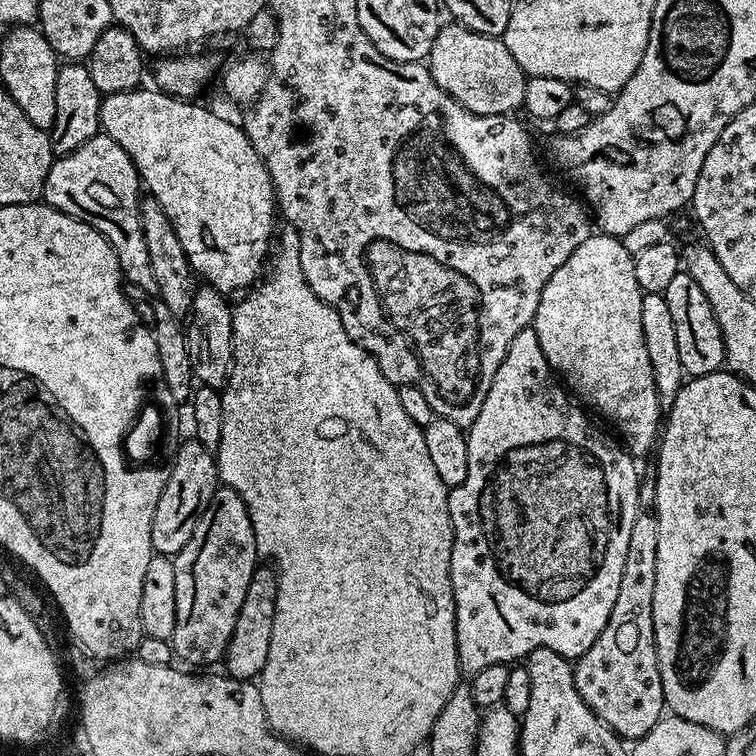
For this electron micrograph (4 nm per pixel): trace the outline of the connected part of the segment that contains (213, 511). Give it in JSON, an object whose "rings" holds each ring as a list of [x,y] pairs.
{"rings":[[[220,486],[216,489],[214,498],[210,498],[210,506],[206,506],[206,510],[194,526],[194,534],[190,534],[190,542],[182,546],[172,565],[176,621],[170,643],[175,659],[185,660],[180,662],[188,666],[216,664],[219,660],[221,663],[225,659],[228,643],[234,634],[234,622],[238,622],[238,610],[242,610],[242,602],[246,602],[246,586],[250,586],[252,576],[258,567],[254,526],[250,522],[246,502],[242,502],[242,498],[233,488]]]}

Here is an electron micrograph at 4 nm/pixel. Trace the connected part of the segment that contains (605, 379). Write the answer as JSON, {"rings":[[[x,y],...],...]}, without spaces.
{"rings":[[[603,234],[589,236],[586,242],[582,242],[582,246],[578,246],[578,250],[574,250],[574,254],[570,254],[570,258],[566,258],[566,262],[562,262],[562,266],[558,266],[558,270],[554,270],[550,282],[546,282],[546,290],[542,290],[542,298],[538,302],[534,327],[538,334],[538,342],[542,346],[542,354],[546,354],[548,365],[552,368],[553,373],[558,374],[559,379],[571,389],[575,399],[581,405],[587,406],[589,409],[596,408],[598,415],[605,416],[620,431],[621,437],[619,436],[619,439],[622,441],[623,447],[633,457],[641,458],[640,456],[646,455],[651,448],[653,451],[657,447],[658,437],[662,432],[662,409],[654,380],[654,370],[650,366],[650,354],[646,354],[646,338],[642,334],[642,298],[644,293],[638,286],[638,278],[634,278],[632,257],[633,255],[626,250],[626,246],[623,245],[620,238]]]}

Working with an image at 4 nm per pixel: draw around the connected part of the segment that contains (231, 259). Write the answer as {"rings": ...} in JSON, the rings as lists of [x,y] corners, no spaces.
{"rings":[[[147,86],[131,88],[129,92],[110,94],[101,99],[100,127],[103,135],[114,138],[114,142],[118,142],[118,146],[122,146],[122,150],[126,150],[126,154],[130,154],[130,158],[136,167],[136,173],[140,175],[143,187],[155,198],[158,206],[162,206],[162,210],[166,210],[166,218],[170,218],[170,222],[174,226],[174,234],[178,234],[178,242],[182,242],[182,250],[186,250],[186,258],[190,262],[193,273],[199,279],[201,276],[204,279],[201,281],[206,282],[207,287],[215,288],[221,294],[229,294],[228,292],[240,294],[253,287],[261,279],[262,273],[265,271],[266,261],[269,259],[270,249],[274,244],[272,227],[275,226],[276,220],[278,221],[276,191],[262,158],[258,158],[258,150],[254,150],[254,146],[250,142],[248,135],[244,133],[243,127],[239,123],[231,124],[226,117],[219,116],[218,113],[211,112],[210,109],[203,108],[202,105],[196,103],[200,102],[181,100],[178,96],[169,96],[167,92],[161,92],[152,86],[149,86],[149,88]]]}

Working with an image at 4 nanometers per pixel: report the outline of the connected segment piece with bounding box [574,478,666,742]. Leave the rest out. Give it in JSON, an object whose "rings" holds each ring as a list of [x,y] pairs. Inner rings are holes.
{"rings":[[[652,478],[640,481],[640,509],[634,518],[634,530],[630,530],[630,546],[626,550],[626,562],[622,565],[622,582],[618,585],[618,599],[610,618],[598,634],[594,646],[586,650],[574,664],[576,689],[588,709],[617,736],[628,742],[641,740],[665,715],[666,705],[662,690],[662,674],[658,670],[658,654],[654,638],[654,581],[658,578],[658,518],[656,517],[656,482]]]}

